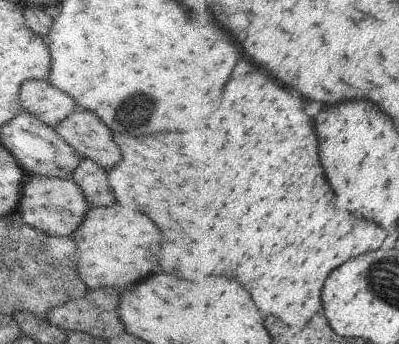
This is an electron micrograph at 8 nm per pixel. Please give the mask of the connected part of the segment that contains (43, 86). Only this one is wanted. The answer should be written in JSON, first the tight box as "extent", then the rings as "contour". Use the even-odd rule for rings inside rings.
{"extent":[20,79,76,125],"contour":[[[47,79],[27,80],[20,91],[20,110],[36,115],[44,125],[57,125],[75,111],[76,100],[54,87]]]}

